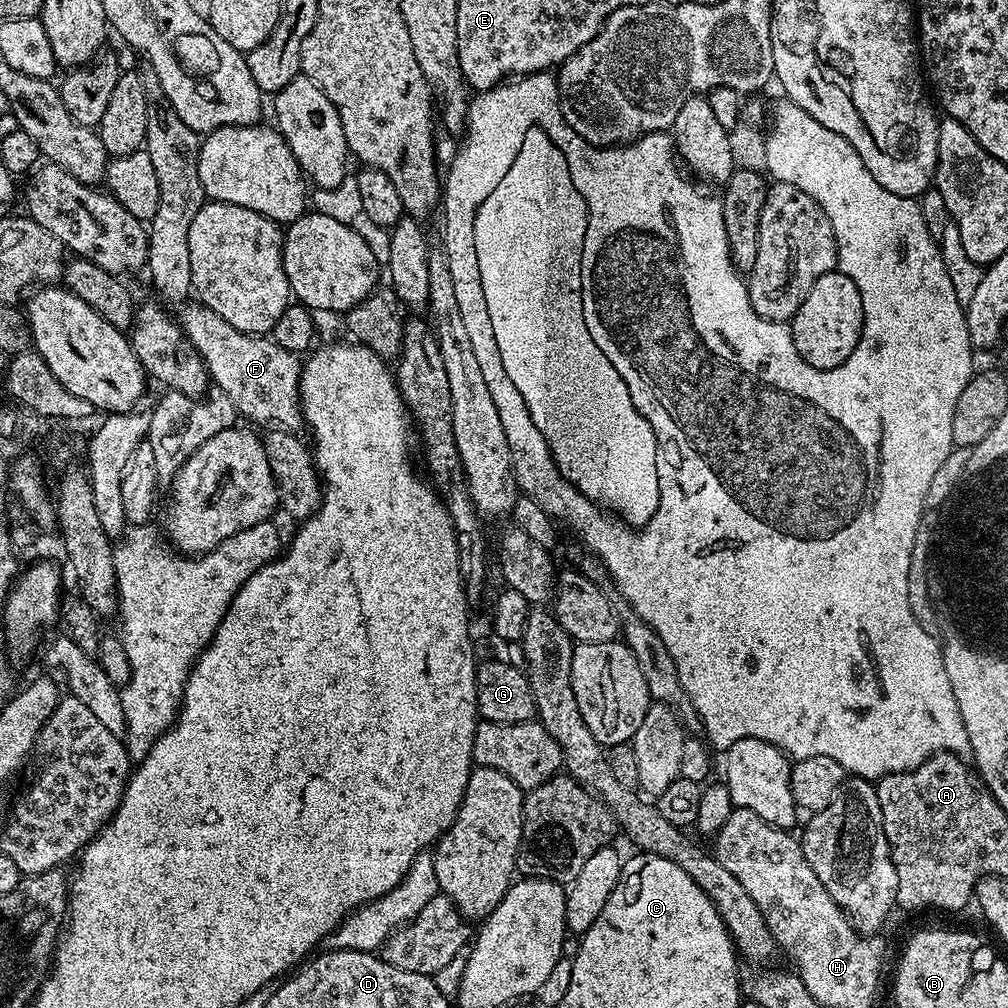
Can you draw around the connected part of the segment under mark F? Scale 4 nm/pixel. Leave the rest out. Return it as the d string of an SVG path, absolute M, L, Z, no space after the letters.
M189 303L187 305L189 308L181 316L178 316L178 323L183 328L184 335L188 337L188 341L196 347L198 354L204 360L211 383L228 396L237 413L243 419L245 416L246 419L253 420L256 424L268 424L264 426L272 430L296 430L296 427L301 427L301 357L297 353L282 350L282 346L278 346L267 335L243 332L230 326L230 322L226 322L226 318L214 314L214 310L210 310L205 304L192 303Z

